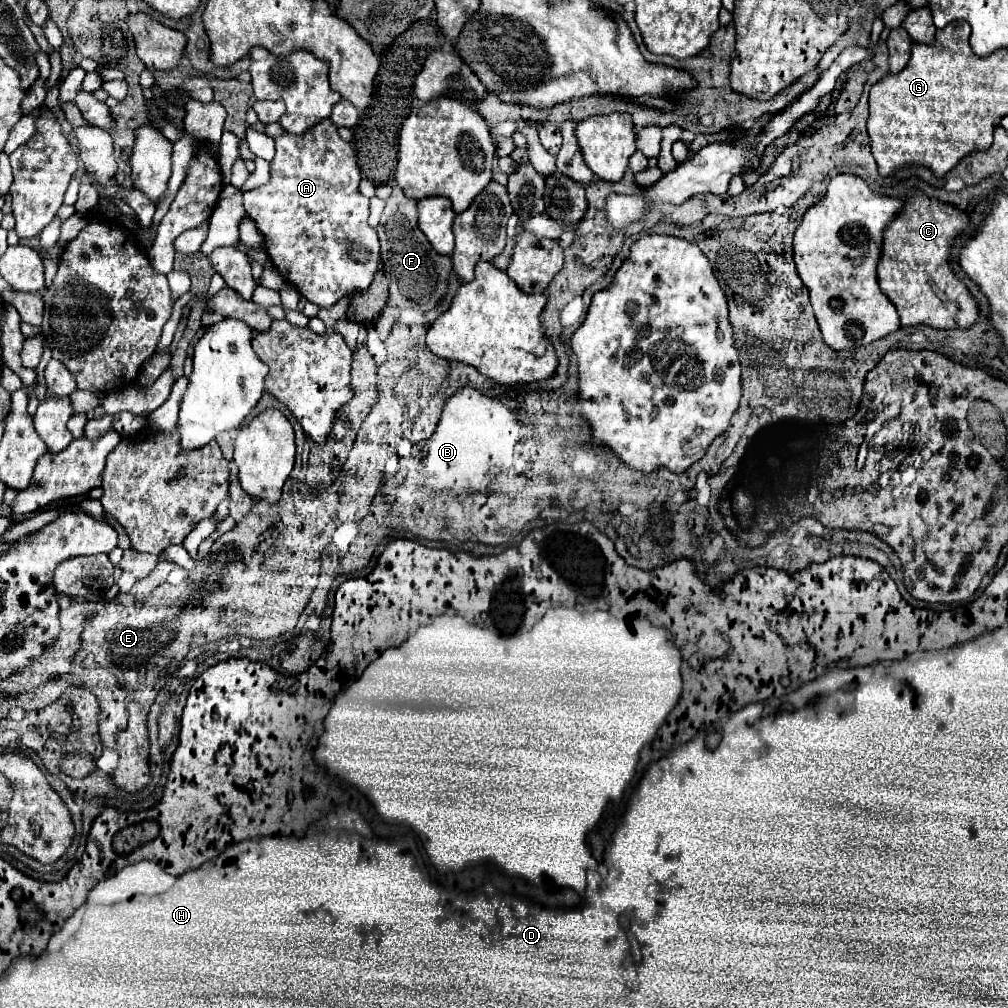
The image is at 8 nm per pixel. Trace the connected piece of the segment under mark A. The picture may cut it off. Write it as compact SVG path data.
M321 119L303 135L285 133L275 137L275 157L271 161L271 181L259 189L243 193L245 211L253 217L263 233L263 247L271 257L279 275L293 283L311 303L331 307L343 295L351 295L371 285L379 265L379 237L369 227L369 199L359 193L361 173L357 167L355 149L343 141L331 119Z

